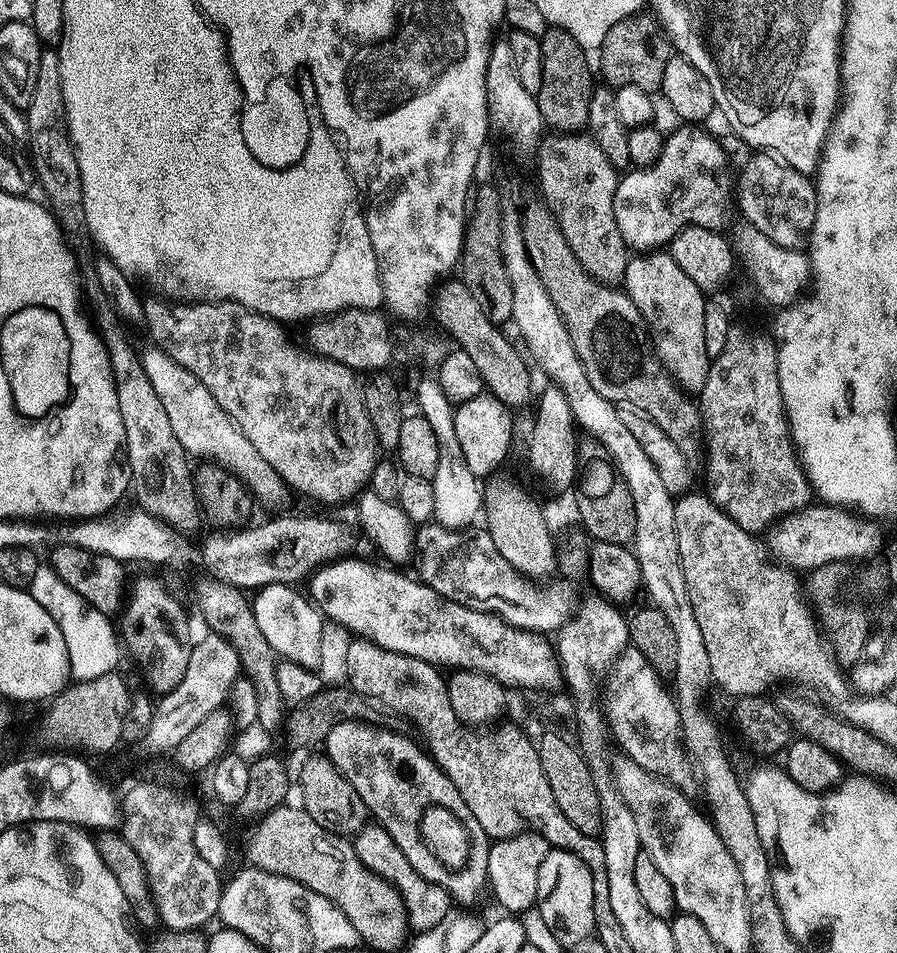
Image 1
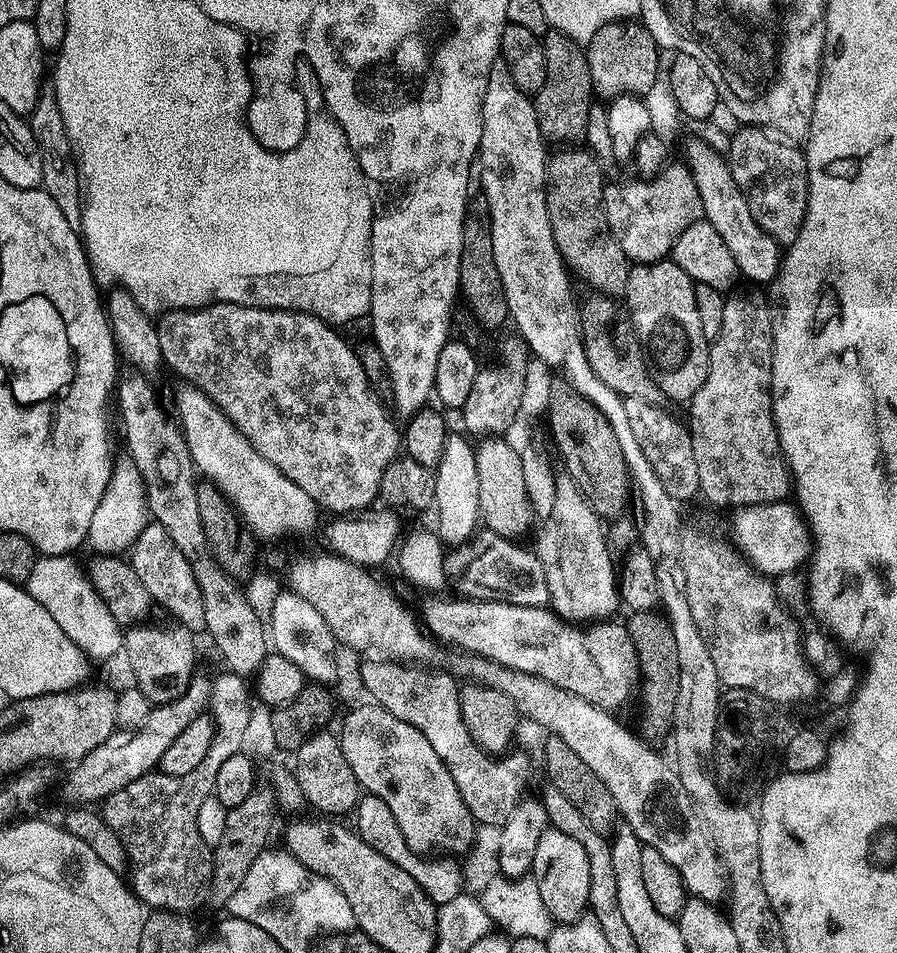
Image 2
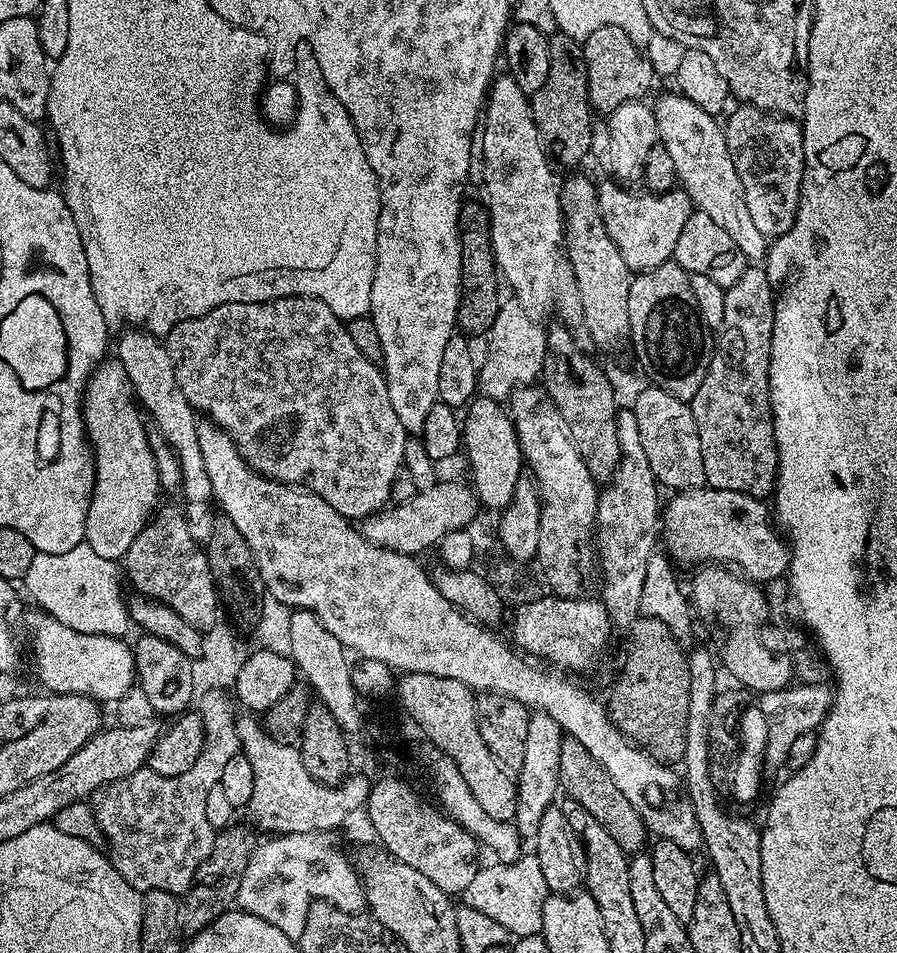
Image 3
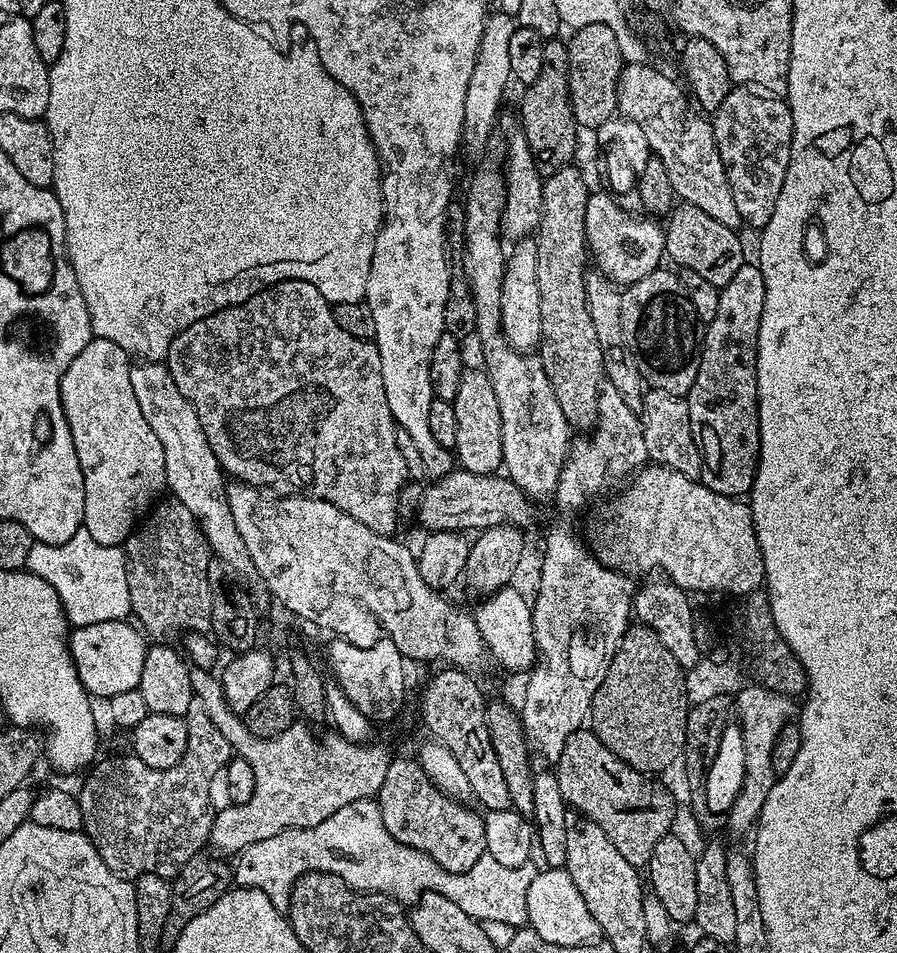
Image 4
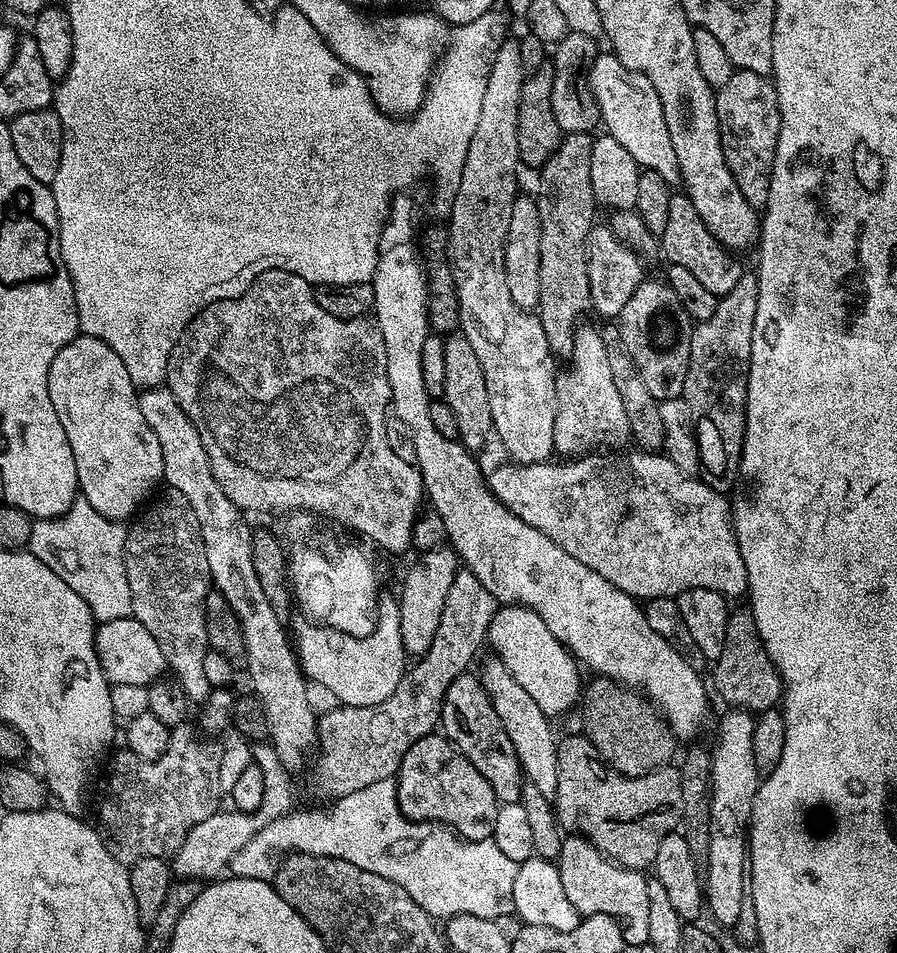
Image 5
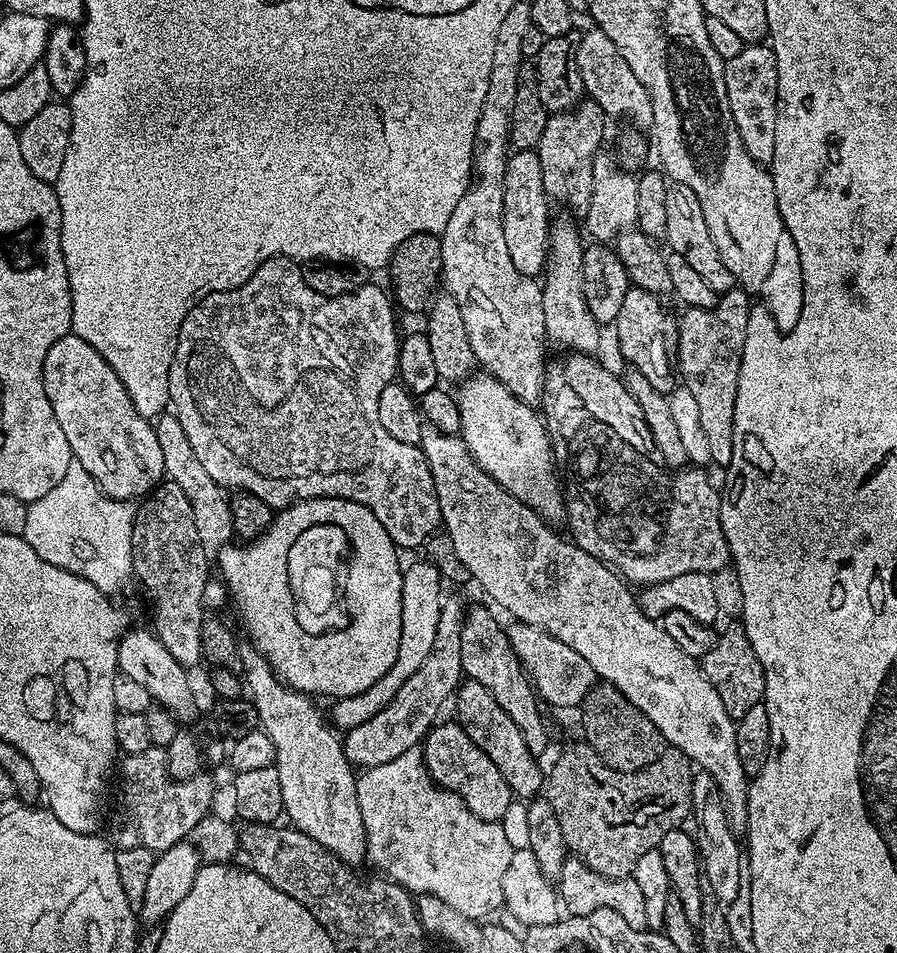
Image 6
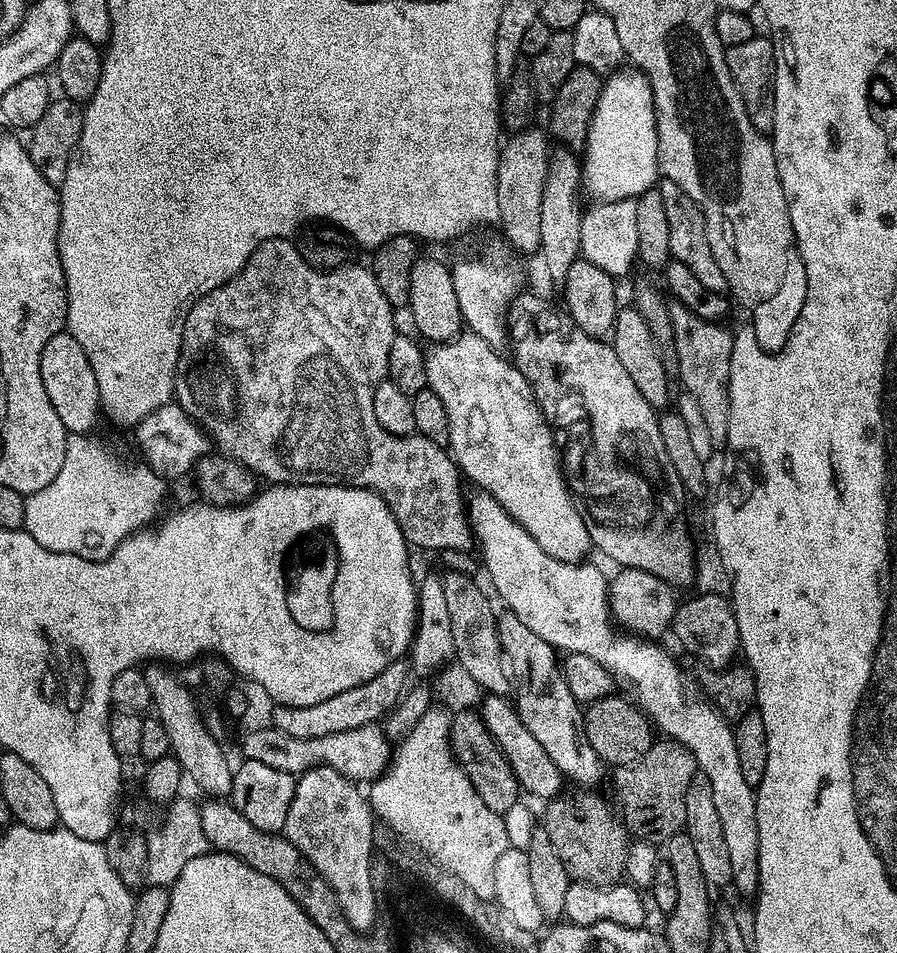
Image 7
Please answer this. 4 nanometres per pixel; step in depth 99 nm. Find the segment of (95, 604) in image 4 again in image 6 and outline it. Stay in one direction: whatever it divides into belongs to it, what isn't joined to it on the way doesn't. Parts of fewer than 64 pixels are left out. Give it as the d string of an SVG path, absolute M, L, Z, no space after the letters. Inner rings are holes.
M74 462L66 470L66 478L62 478L62 482L58 482L58 486L50 490L50 494L28 504L23 538L36 551L38 558L46 558L46 562L62 570L70 570L70 574L86 578L86 582L90 582L98 591L112 598L132 576L131 535L134 534L136 512L135 503L117 500L115 496L103 492L94 482L94 478L90 478L90 474L86 473L85 467Z

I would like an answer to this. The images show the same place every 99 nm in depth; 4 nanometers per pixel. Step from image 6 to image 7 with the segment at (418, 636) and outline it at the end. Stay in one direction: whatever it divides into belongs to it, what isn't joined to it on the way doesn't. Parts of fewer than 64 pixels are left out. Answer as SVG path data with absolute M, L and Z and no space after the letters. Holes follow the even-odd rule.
M398 659L382 670L382 674L370 678L370 682L354 686L354 690L342 690L342 694L326 698L326 702L317 702L315 706L276 704L270 720L271 727L299 740L309 740L326 738L326 734L342 734L342 730L356 730L358 726L383 721L402 699L408 686L407 676L410 676L407 663L403 659Z

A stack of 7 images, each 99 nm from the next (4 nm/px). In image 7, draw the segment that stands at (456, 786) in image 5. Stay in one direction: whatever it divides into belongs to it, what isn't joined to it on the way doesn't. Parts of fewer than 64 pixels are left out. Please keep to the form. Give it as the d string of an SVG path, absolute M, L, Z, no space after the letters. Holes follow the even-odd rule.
M468 708L453 715L452 752L456 755L456 761L466 770L470 782L474 782L474 790L478 790L482 802L486 802L490 810L503 814L521 799L522 789L515 772L491 736L490 730L483 724L479 711Z

